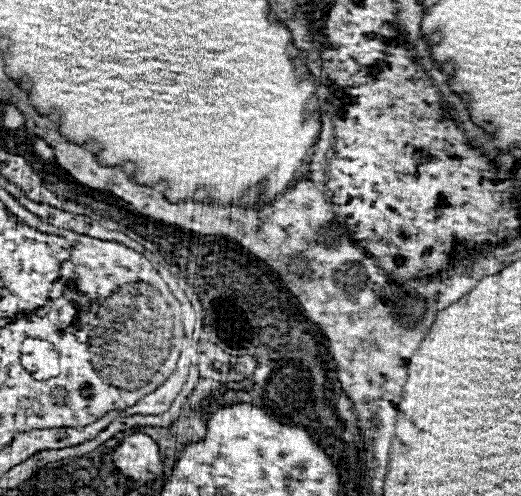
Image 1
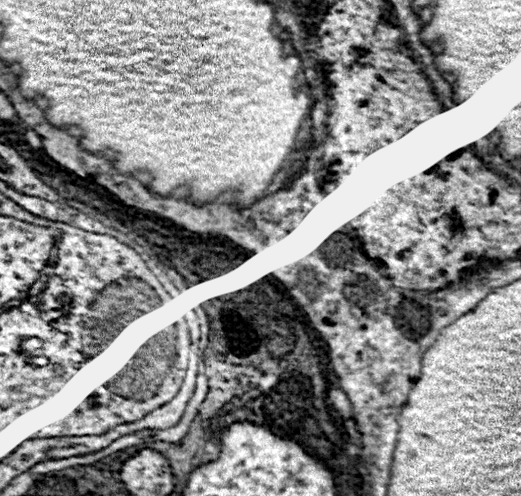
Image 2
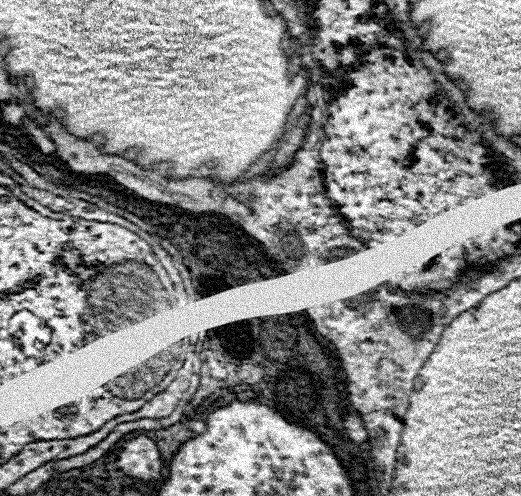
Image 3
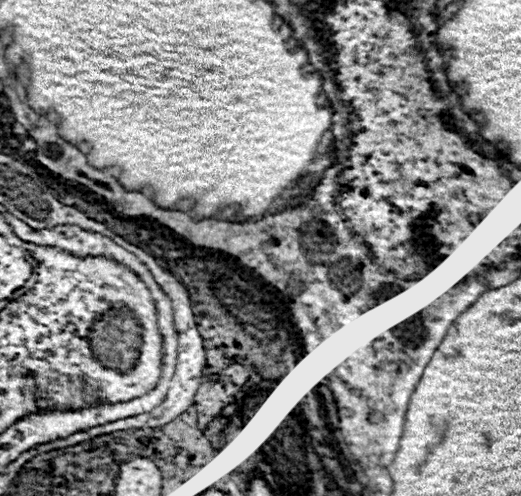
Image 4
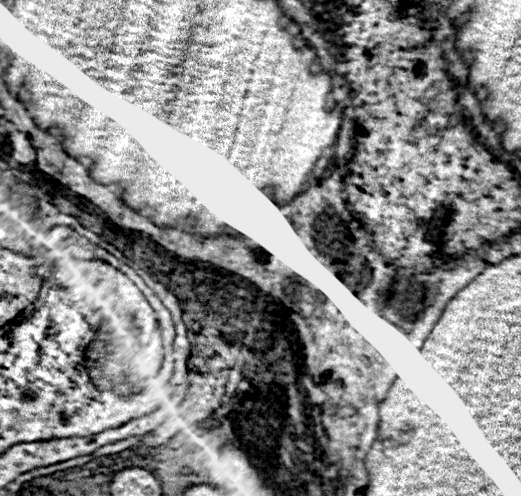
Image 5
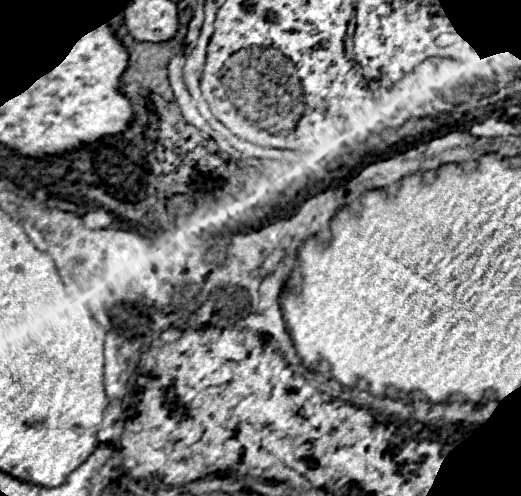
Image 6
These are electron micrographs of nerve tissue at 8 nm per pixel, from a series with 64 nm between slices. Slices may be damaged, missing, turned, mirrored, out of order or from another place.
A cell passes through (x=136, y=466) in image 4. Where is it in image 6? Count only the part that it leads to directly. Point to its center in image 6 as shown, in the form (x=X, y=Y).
(x=151, y=18)

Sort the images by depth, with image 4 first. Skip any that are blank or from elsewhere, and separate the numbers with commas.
4, 5, 6, 2, 1, 3

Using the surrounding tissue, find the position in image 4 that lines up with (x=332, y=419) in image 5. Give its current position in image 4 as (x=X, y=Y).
(x=357, y=425)

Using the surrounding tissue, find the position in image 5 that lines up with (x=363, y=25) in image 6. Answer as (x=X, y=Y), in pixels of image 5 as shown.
(x=13, y=313)

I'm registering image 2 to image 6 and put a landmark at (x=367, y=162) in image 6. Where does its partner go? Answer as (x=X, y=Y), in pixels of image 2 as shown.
(x=127, y=210)

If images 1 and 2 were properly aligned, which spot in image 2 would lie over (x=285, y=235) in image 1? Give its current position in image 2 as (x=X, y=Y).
(x=278, y=226)

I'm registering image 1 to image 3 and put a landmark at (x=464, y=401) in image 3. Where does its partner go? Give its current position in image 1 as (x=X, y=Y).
(x=460, y=392)

